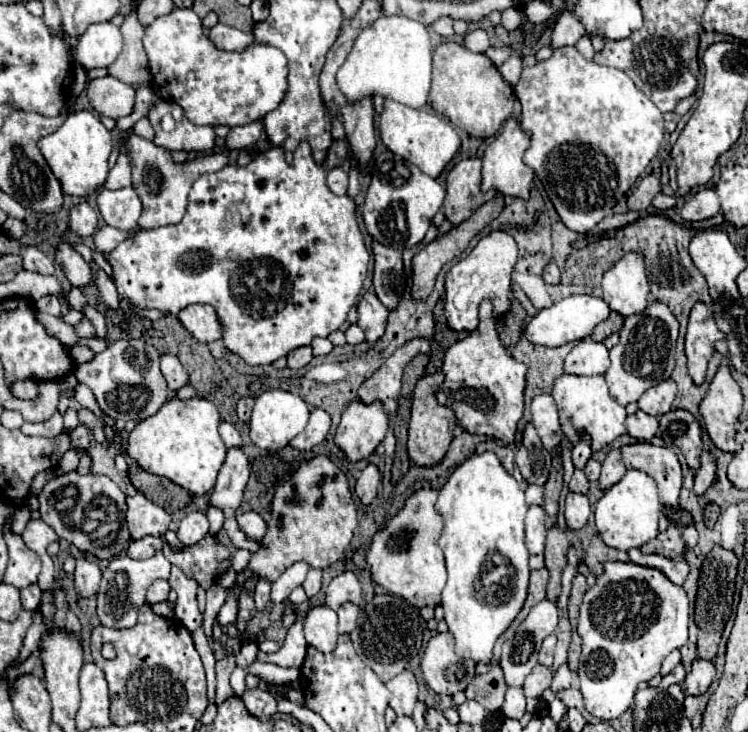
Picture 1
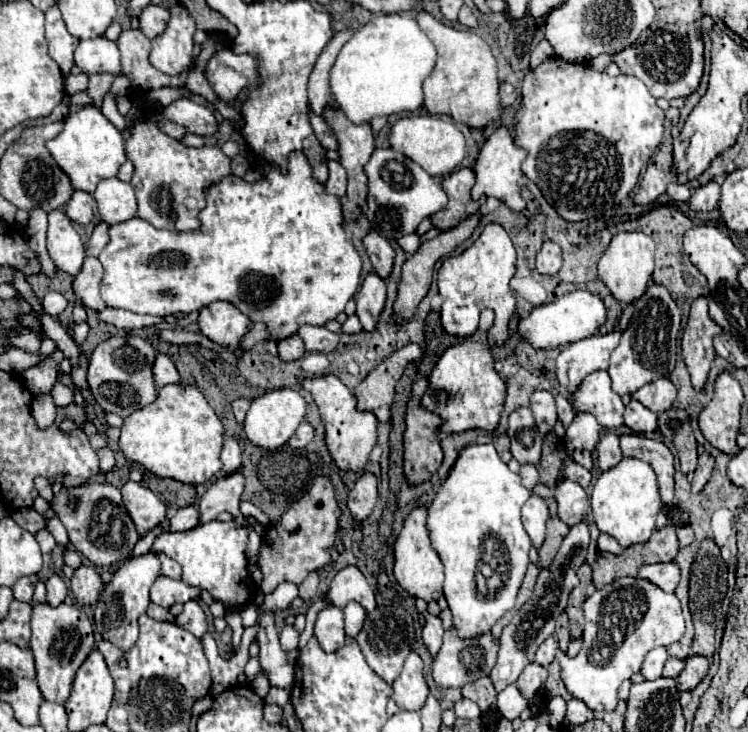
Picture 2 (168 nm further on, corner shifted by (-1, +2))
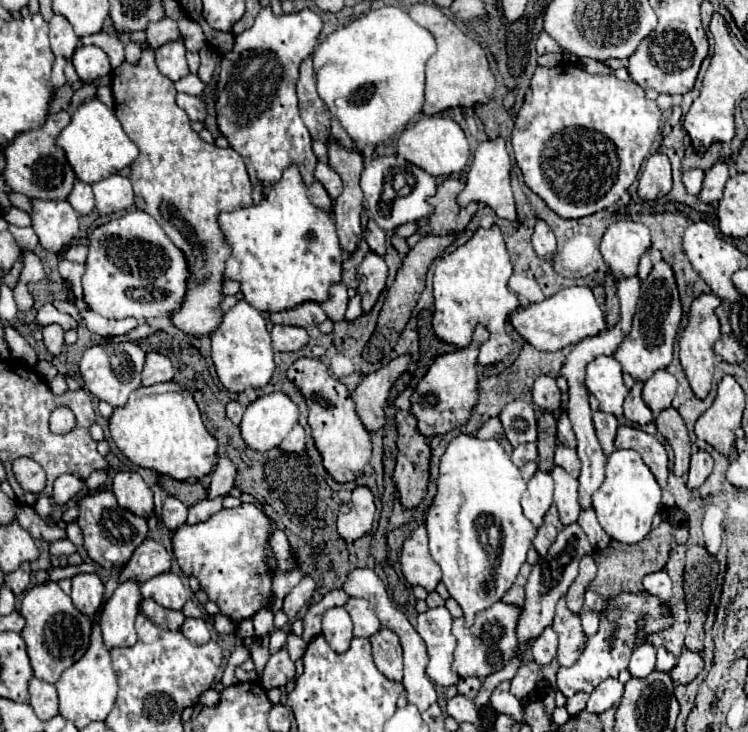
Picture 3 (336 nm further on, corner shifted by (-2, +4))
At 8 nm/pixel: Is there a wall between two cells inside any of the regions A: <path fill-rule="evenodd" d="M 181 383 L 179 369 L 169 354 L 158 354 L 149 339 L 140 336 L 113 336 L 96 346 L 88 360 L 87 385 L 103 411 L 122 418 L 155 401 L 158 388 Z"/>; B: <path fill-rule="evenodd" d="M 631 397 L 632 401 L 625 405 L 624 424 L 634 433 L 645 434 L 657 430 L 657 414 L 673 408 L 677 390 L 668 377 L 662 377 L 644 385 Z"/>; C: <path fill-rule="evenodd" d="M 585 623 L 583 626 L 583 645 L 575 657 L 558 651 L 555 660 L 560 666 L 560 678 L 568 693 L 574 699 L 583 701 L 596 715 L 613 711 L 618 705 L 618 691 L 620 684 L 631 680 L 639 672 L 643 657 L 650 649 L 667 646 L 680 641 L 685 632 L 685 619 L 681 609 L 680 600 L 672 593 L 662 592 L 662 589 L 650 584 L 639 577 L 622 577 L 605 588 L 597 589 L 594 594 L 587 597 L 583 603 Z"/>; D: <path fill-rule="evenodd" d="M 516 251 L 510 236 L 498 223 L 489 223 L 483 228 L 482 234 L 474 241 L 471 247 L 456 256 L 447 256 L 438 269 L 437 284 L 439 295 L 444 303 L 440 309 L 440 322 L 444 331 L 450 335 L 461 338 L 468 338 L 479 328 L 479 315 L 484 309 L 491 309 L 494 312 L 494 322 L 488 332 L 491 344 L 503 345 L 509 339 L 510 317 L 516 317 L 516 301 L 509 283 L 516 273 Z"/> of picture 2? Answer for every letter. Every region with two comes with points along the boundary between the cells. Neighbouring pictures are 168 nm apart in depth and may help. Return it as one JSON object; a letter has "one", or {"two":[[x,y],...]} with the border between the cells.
{"A":{"two":[[157,353],[151,368],[153,382],[157,388]]},"B":{"two":[[632,398],[639,400],[656,414]]},"C":"one","D":"one"}

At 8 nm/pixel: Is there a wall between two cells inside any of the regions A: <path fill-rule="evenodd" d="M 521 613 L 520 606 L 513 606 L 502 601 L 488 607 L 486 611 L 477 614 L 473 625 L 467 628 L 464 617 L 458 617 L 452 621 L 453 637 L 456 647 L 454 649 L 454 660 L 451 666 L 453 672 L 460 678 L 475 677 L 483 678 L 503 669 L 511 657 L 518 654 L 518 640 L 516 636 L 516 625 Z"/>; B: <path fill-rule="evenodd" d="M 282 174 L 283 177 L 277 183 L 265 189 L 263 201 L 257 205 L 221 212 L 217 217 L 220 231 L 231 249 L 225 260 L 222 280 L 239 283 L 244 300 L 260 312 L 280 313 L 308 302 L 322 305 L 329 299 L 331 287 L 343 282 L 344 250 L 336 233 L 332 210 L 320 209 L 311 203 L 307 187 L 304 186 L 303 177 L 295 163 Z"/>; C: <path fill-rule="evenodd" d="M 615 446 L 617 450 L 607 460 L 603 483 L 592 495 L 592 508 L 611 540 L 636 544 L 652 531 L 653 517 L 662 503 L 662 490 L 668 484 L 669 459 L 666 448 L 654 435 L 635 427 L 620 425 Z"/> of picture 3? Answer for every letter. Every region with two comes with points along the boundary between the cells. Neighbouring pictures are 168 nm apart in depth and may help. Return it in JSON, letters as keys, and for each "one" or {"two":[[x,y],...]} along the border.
{"A":"one","B":"one","C":{"two":[[617,450],[623,448],[634,450],[641,457],[662,489]]}}

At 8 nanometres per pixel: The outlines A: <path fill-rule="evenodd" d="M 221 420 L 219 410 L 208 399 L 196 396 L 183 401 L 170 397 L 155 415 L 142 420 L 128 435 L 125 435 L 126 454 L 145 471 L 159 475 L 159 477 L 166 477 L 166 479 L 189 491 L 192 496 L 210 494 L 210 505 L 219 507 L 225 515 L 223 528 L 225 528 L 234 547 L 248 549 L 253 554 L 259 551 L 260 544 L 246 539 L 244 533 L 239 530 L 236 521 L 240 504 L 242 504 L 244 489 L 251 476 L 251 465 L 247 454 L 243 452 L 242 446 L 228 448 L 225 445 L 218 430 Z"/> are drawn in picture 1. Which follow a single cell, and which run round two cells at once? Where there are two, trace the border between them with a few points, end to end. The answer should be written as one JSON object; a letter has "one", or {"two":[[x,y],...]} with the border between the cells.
{"A":{"two":[[228,448],[218,471],[210,493]]}}

